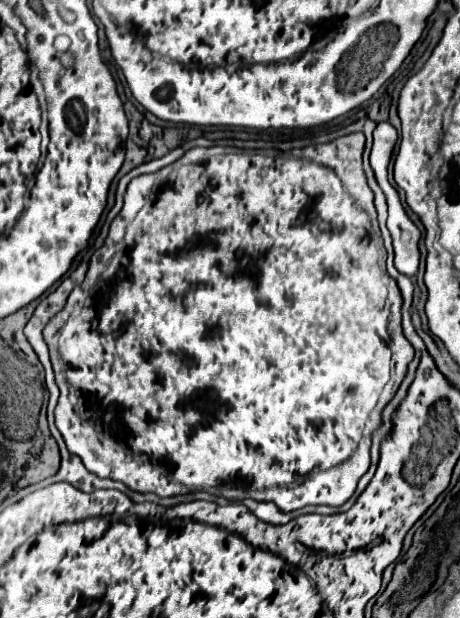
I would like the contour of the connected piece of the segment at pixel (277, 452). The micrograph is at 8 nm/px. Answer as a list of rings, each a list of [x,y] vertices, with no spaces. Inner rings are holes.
[[[354,132],[354,134],[348,134],[348,136],[336,138],[332,142],[326,142],[326,144],[294,148],[294,150],[288,150],[288,152],[280,152],[280,150],[242,150],[242,148],[234,148],[234,146],[192,148],[180,160],[176,160],[174,164],[170,164],[170,166],[166,166],[158,172],[142,174],[142,176],[132,178],[132,182],[128,184],[126,194],[124,194],[124,206],[118,212],[118,216],[112,220],[104,246],[94,252],[84,282],[78,284],[76,290],[72,290],[72,294],[66,302],[64,314],[60,310],[56,316],[52,316],[52,320],[48,320],[48,324],[44,328],[44,340],[50,346],[50,360],[52,360],[52,368],[56,372],[56,384],[60,388],[60,400],[58,400],[58,406],[56,406],[56,412],[54,412],[56,428],[60,430],[70,454],[78,456],[84,462],[86,470],[94,472],[100,478],[118,480],[118,482],[126,484],[130,490],[136,490],[136,492],[156,492],[162,498],[205,491],[216,496],[224,496],[228,500],[252,498],[252,500],[260,500],[260,502],[274,502],[280,508],[280,512],[292,512],[292,510],[304,508],[308,504],[342,506],[356,492],[358,480],[370,468],[372,433],[380,428],[382,410],[394,398],[396,390],[400,388],[402,380],[406,378],[408,364],[414,358],[414,348],[402,336],[402,328],[400,328],[398,308],[402,308],[402,300],[398,300],[394,306],[390,304],[390,288],[388,286],[390,286],[392,278],[386,274],[386,250],[384,250],[384,244],[382,244],[376,214],[368,214],[364,210],[362,200],[372,200],[374,194],[366,184],[364,172],[360,172],[360,168],[362,168],[362,150],[364,150],[364,134],[362,132]],[[336,222],[348,222],[348,232],[336,232]]]

